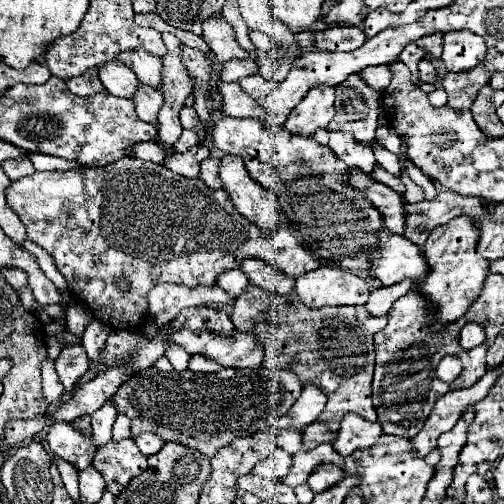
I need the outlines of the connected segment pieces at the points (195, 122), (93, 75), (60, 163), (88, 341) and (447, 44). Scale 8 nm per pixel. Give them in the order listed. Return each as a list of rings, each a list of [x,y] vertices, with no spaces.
[[[191,106],[181,108],[181,112],[179,112],[179,120],[181,120],[181,126],[183,126],[185,130],[193,130],[193,132],[197,132],[197,136],[201,136],[201,142],[205,140],[205,128],[203,128],[203,124],[201,124],[197,112],[195,112]]]
[[[95,68],[85,72],[85,76],[75,76],[75,78],[67,80],[65,84],[67,84],[69,92],[73,92],[75,96],[91,96],[91,94],[95,94],[95,92],[99,92],[103,88]]]
[[[29,154],[29,160],[33,162],[35,170],[69,170],[79,166],[77,162],[57,158],[57,156],[47,156],[47,154]]]
[[[93,320],[85,332],[83,332],[83,348],[87,350],[87,356],[89,358],[99,358],[99,352],[101,348],[105,346],[105,340],[107,340],[107,334],[109,334],[109,328],[105,324],[101,324],[101,320]]]
[[[449,32],[443,36],[441,60],[449,72],[475,68],[485,58],[487,46],[475,44],[475,36],[467,32]]]

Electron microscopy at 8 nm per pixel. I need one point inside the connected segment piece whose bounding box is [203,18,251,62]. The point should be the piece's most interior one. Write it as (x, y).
(218, 34)

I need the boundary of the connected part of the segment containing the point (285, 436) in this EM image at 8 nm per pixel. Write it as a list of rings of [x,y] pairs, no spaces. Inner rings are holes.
[[[285,430],[285,432],[281,432],[281,436],[277,436],[277,444],[283,450],[291,452],[291,456],[293,456],[301,450],[301,434],[295,430]]]

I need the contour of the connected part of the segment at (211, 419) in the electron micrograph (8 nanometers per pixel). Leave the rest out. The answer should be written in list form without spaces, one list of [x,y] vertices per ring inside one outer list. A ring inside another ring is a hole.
[[[155,366],[137,372],[115,394],[113,404],[119,414],[131,418],[131,434],[137,438],[143,432],[153,432],[165,442],[177,442],[215,456],[219,448],[235,438],[253,436],[259,430],[273,428],[273,422],[287,414],[299,398],[303,386],[289,370],[269,370],[265,366],[235,370],[223,368],[215,374],[161,372]]]

